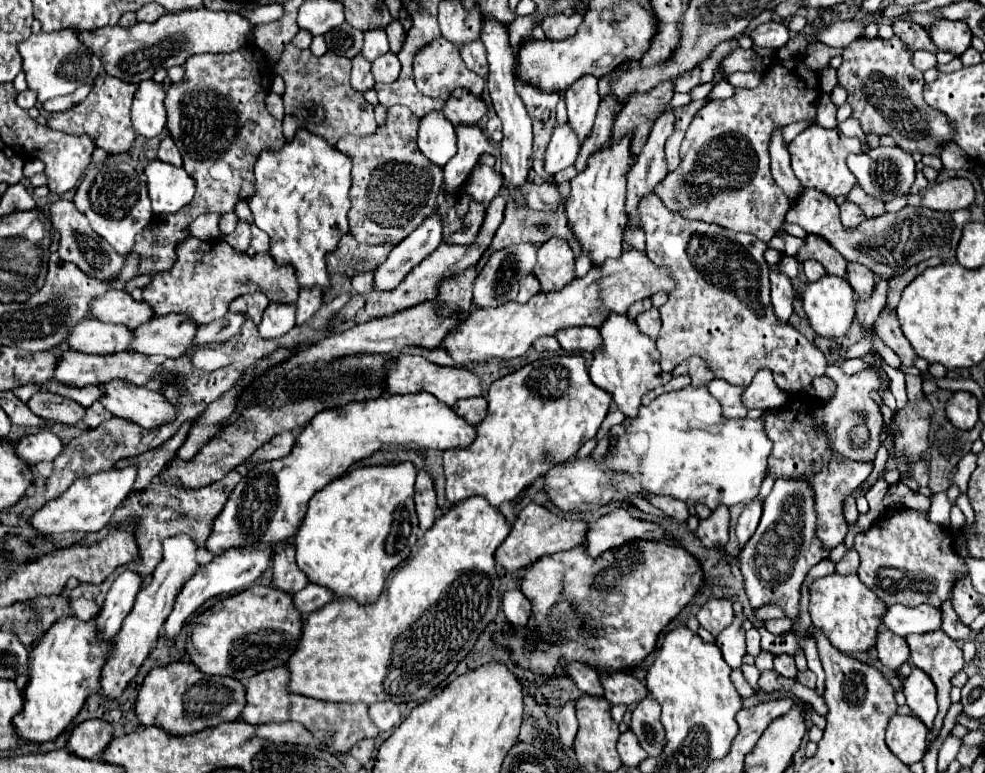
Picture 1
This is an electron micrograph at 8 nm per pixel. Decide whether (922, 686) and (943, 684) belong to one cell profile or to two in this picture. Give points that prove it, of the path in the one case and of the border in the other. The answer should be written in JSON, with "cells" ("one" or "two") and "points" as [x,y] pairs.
{"cells":"two","points":[[912,666],[919,667],[919,669],[925,671],[937,688],[936,700],[938,711],[933,721],[932,729],[929,731]]}

